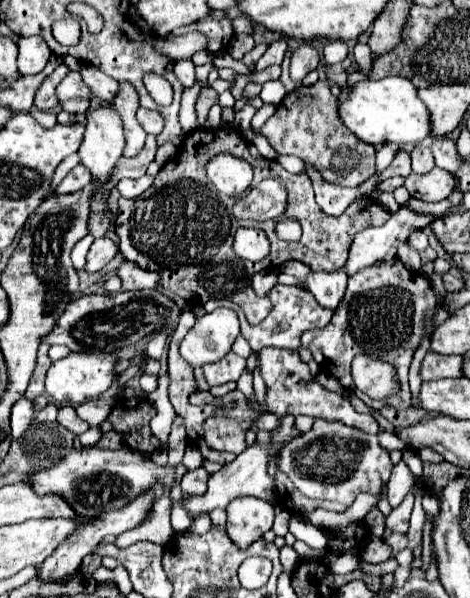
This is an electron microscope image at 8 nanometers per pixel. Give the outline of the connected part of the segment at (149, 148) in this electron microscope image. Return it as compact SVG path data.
M148 135L146 145L140 151L140 155L136 155L136 157L122 157L122 161L118 161L118 167L114 169L110 185L114 187L124 177L140 177L140 175L144 175L148 163L154 159L154 155L156 155L156 135Z

